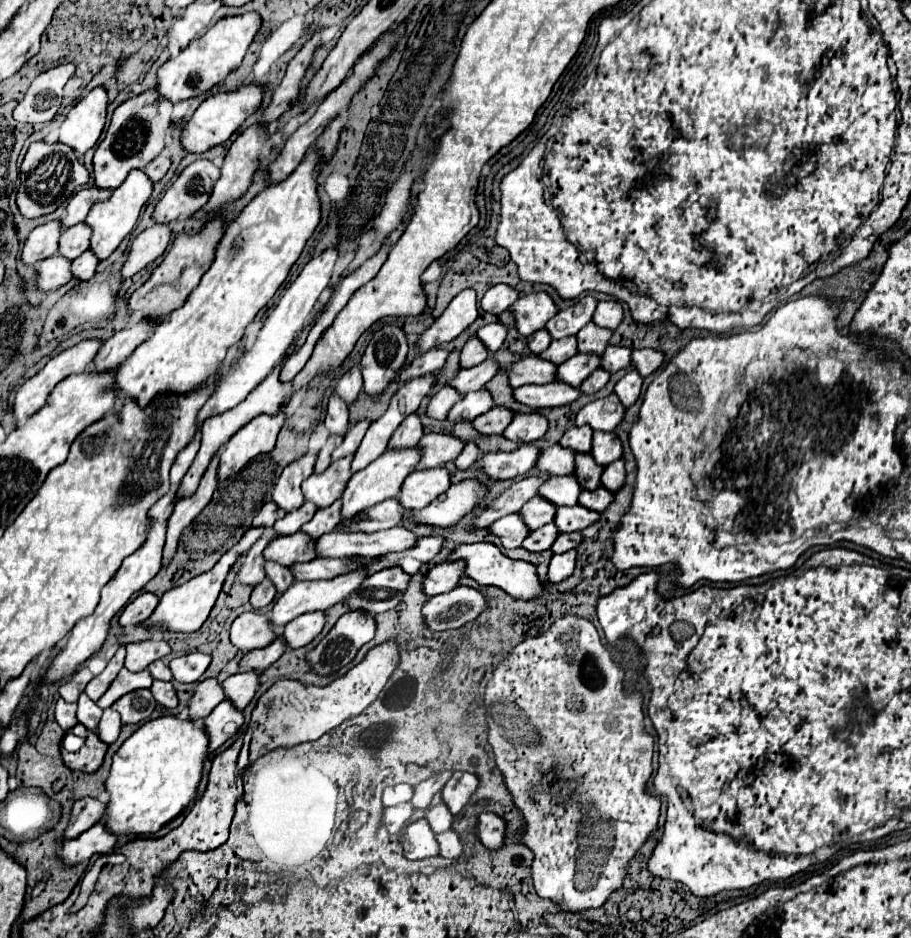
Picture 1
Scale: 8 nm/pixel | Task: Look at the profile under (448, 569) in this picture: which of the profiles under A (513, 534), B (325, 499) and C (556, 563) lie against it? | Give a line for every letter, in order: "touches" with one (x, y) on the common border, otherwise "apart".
A: apart
B: apart
C: apart

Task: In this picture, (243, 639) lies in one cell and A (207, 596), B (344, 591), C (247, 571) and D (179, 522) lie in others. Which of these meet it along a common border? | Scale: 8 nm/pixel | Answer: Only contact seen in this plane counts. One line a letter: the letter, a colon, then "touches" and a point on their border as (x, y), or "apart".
A: apart
B: touches (272, 623)
C: apart
D: apart

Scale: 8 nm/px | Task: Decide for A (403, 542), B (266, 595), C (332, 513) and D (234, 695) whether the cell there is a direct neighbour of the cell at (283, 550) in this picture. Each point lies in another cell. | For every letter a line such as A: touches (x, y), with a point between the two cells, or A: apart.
A: touches (315, 548)
B: apart
C: touches (308, 534)
D: apart

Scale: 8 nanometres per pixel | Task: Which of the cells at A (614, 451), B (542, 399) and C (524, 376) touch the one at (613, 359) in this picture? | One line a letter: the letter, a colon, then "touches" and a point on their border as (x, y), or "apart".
A: apart
B: apart
C: apart

